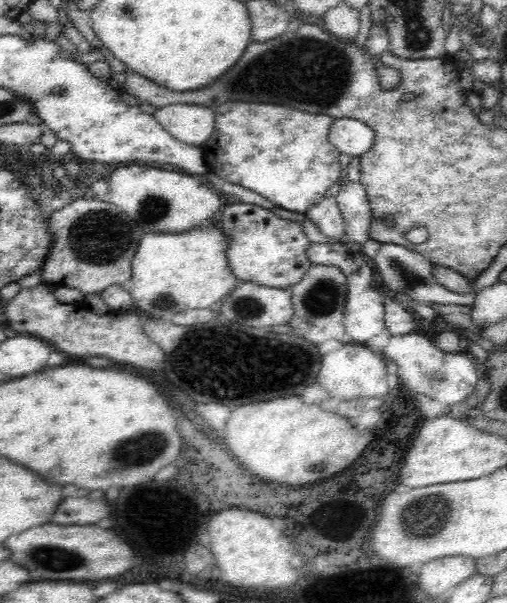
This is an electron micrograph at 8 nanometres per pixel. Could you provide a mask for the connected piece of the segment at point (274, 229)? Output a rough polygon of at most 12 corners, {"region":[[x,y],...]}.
{"region":[[221,210],[240,281],[289,289],[310,267],[299,222]]}

